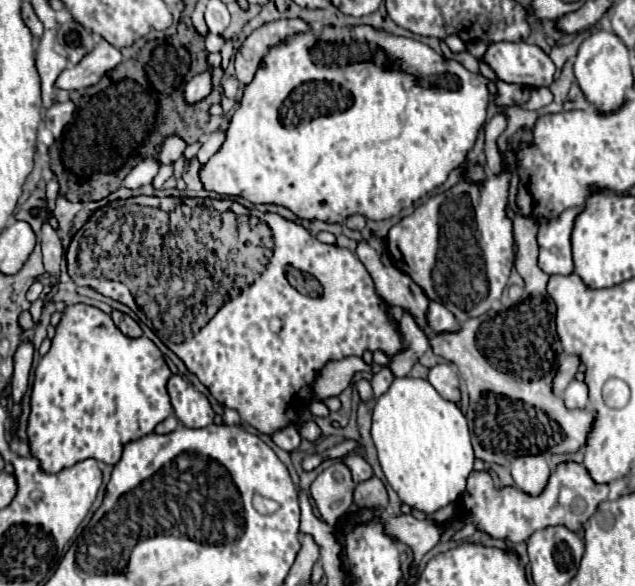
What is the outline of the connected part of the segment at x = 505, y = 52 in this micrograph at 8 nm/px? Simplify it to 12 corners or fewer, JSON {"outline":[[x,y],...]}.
{"outline":[[522,41],[492,43],[484,61],[498,79],[550,87],[554,63]]}

